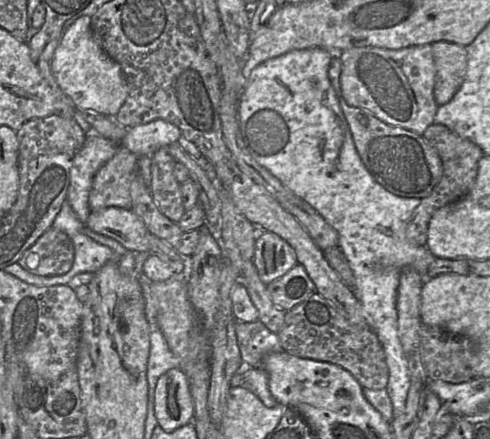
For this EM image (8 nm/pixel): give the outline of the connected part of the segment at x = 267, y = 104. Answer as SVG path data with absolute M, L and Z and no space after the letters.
M316 47L310 49L292 50L280 56L268 59L257 65L250 72L248 78L244 82L244 88L237 106L240 135L245 148L248 150L253 159L259 165L266 168L273 176L278 178L285 187L291 189L296 195L306 200L337 232L339 238L339 246L344 252L355 277L355 286L352 291L360 302L363 316L366 322L377 334L386 355L386 361L389 370L389 380L385 389L391 399L393 417L398 417L405 410L406 399L410 388L408 362L404 355L403 347L398 334L397 296L400 275L404 268L412 268L426 280L428 268L436 257L426 246L415 246L411 244L406 237L407 222L413 214L413 211L420 204L421 199L400 197L387 191L374 179L374 177L370 174L370 172L362 162L354 145L349 125L344 117L337 95L328 76L329 65L333 57L336 56L332 56L328 52L328 50Z

